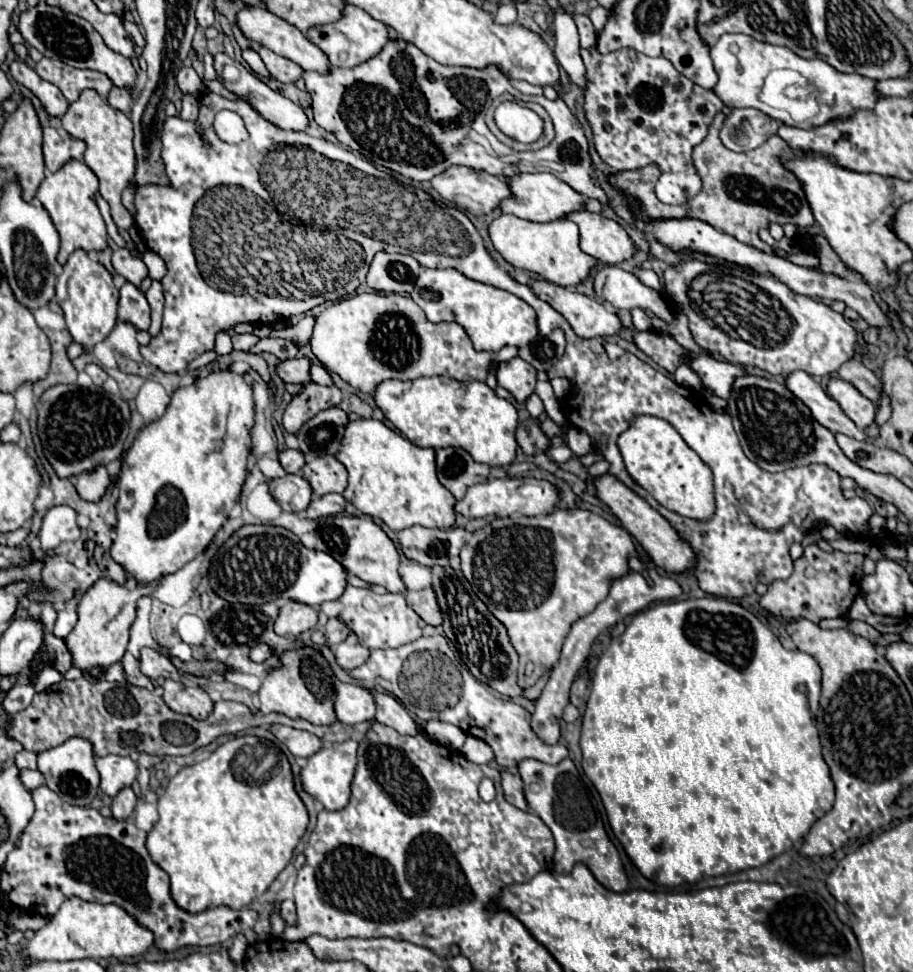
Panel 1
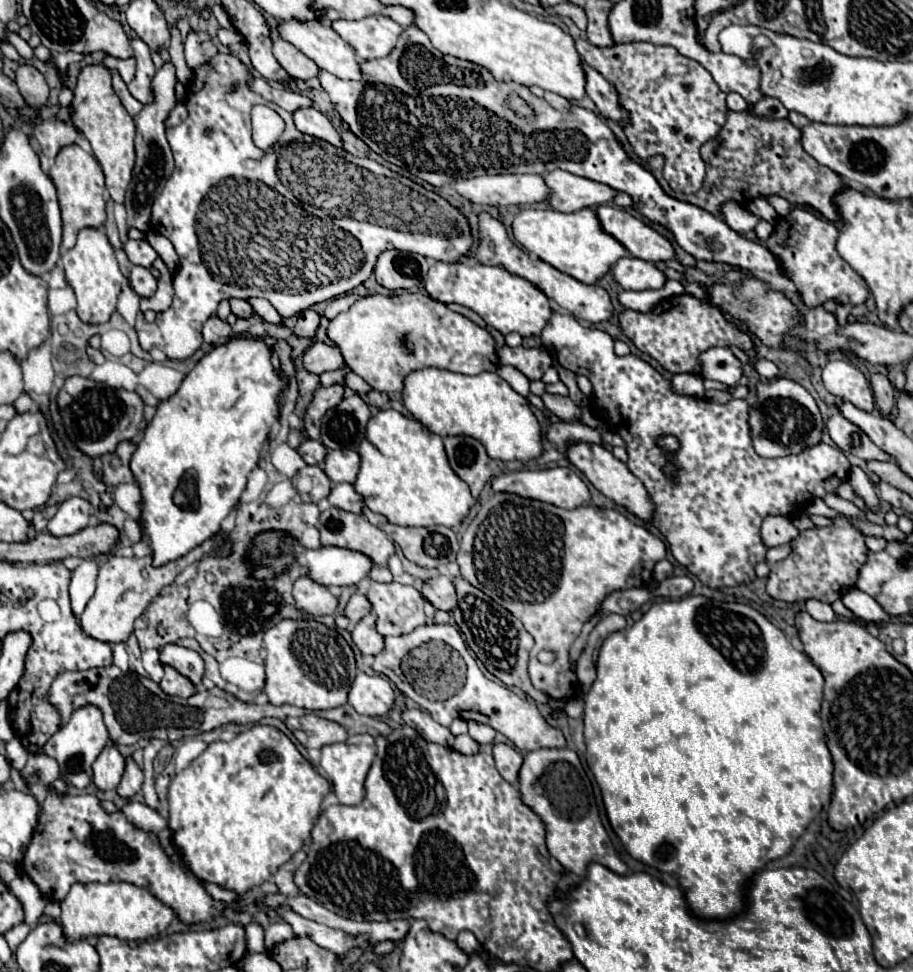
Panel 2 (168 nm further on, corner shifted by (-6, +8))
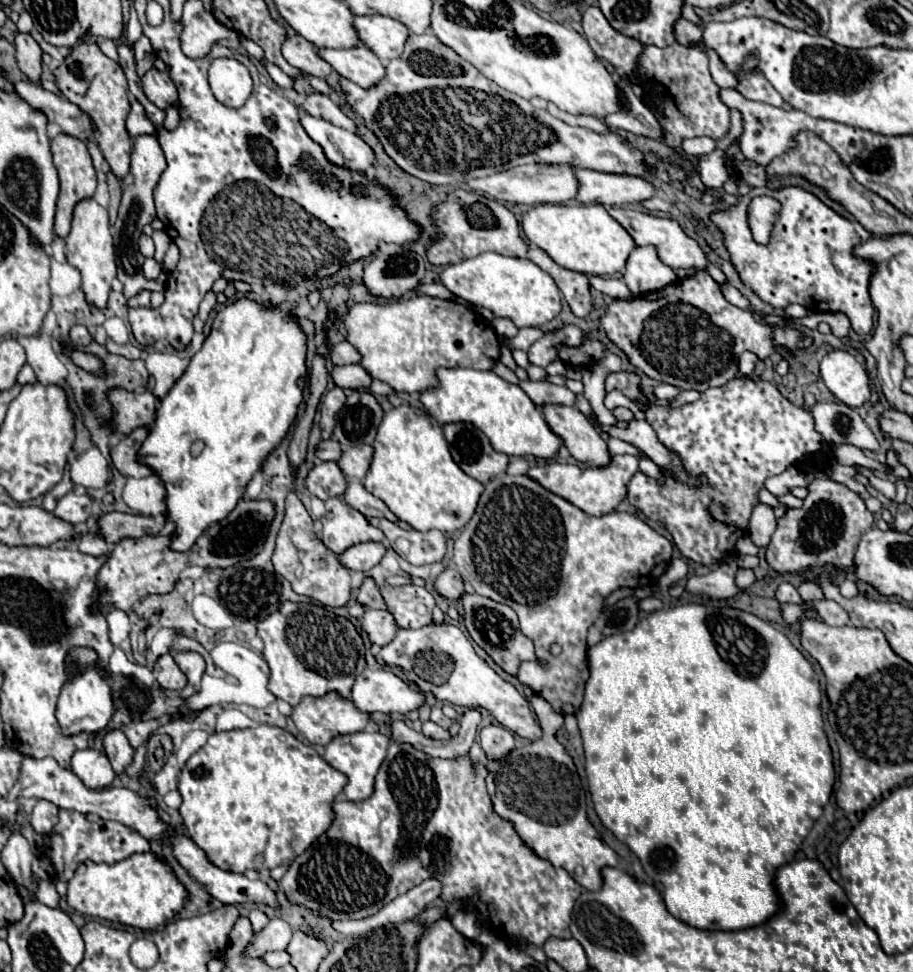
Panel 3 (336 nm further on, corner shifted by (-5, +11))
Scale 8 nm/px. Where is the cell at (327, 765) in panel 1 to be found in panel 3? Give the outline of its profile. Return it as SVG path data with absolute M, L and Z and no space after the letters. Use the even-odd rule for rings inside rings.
M357 732L357 734L345 734L345 736L337 736L333 738L327 746L325 746L325 754L323 758L337 768L339 772L347 774L349 784L345 786L345 796L353 802L361 802L367 800L373 794L373 784L375 784L375 774L381 766L381 762L387 756L387 748L389 748L389 738L381 732Z

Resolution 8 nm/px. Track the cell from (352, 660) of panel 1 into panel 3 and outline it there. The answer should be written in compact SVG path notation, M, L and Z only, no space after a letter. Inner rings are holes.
M367 610L361 618L361 626L369 634L371 642L377 646L389 644L399 628L393 614L387 610Z

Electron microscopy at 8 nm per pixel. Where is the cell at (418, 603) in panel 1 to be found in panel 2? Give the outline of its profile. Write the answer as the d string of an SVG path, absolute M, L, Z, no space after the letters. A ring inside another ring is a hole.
M438 575L430 581L426 581L422 585L422 595L424 599L428 599L436 609L442 611L452 611L456 607L456 593L454 593L454 585L452 579Z

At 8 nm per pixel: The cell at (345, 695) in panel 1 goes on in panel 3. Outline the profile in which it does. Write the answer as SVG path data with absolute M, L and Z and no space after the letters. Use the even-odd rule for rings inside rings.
M365 668L353 686L351 694L357 708L363 712L387 712L387 714L409 714L425 706L425 694L411 688L399 676L389 670Z

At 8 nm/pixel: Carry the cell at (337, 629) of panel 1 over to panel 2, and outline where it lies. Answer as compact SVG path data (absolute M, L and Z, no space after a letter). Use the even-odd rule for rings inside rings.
M352 595L352 599L348 601L346 609L344 609L344 615L352 621L352 623L358 623L362 617L366 617L370 613L370 603L364 595Z

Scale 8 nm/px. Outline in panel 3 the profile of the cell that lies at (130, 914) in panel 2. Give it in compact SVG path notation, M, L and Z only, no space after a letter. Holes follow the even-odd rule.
M153 852L133 854L133 856L129 856L121 862L115 862L115 864L105 864L105 862L95 864L95 862L87 860L77 866L75 876L69 880L69 886L67 886L67 904L71 908L75 908L79 914L99 916L103 920L121 922L121 924L141 928L141 930L155 930L157 926L167 924L171 918L175 918L181 912L187 898L189 898L189 892L179 882L179 878L171 870L169 862L157 858Z

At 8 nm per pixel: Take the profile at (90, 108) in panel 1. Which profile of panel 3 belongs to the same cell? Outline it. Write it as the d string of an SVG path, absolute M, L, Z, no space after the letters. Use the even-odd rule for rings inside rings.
M83 34L79 42L71 46L63 62L53 70L53 76L61 94L93 118L97 128L95 140L105 160L109 162L113 174L123 180L129 174L129 160L131 160L131 138L125 132L125 118L131 106L129 106L129 92L123 68L111 58L107 58L101 52L101 48L89 40L89 34Z

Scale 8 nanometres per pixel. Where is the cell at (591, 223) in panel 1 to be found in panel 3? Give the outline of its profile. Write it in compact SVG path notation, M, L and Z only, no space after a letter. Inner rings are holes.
M609 206L607 212L633 236L635 244L637 246L647 246L647 244L653 244L657 246L657 252L661 256L661 260L679 270L679 268L695 268L695 270L703 270L709 260L705 256L705 252L701 250L701 246L683 232L683 228L679 226L679 222L671 220L671 218L659 218L659 216L651 216L651 214L645 214L645 212L639 212L639 210L631 210L631 208L615 208L615 206Z

